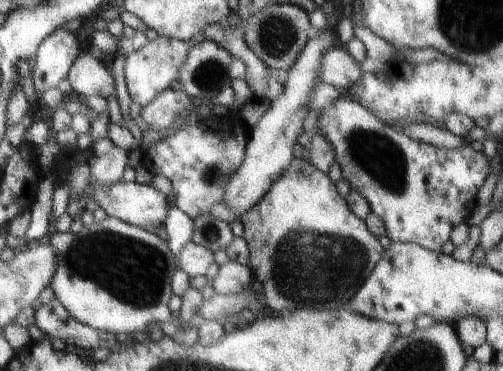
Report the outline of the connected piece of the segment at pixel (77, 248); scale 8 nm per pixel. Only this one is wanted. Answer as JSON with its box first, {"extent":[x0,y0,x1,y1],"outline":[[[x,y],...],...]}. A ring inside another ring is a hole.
{"extent":[49,216,177,335],"outline":[[[108,216],[103,221],[83,225],[80,233],[74,234],[72,230],[54,233],[50,245],[56,249],[56,271],[49,286],[54,291],[55,299],[77,322],[112,335],[128,335],[146,327],[159,327],[165,322],[177,323],[169,308],[173,296],[170,279],[177,268],[176,259],[172,257],[167,242],[155,233]]]}

